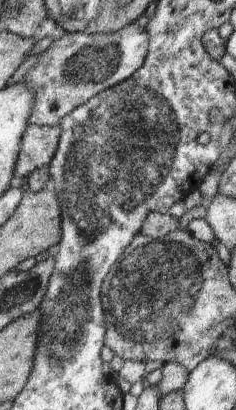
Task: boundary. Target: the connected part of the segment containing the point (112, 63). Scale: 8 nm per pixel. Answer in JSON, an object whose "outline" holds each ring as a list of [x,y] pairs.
{"outline":[[[136,22],[127,23],[110,33],[67,33],[41,54],[34,68],[24,74],[23,81],[33,89],[34,103],[28,124],[55,126],[68,112],[85,104],[102,90],[115,86],[141,66],[148,49],[147,33]]]}

